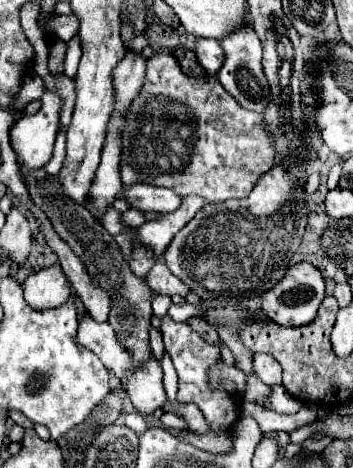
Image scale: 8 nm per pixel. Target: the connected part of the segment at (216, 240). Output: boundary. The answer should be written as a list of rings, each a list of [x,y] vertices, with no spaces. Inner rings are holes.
[[[275,166],[259,178],[249,198],[205,204],[163,254],[167,268],[203,300],[239,302],[261,296],[285,276],[289,260],[301,244],[307,226],[303,182],[303,174],[289,178]]]

